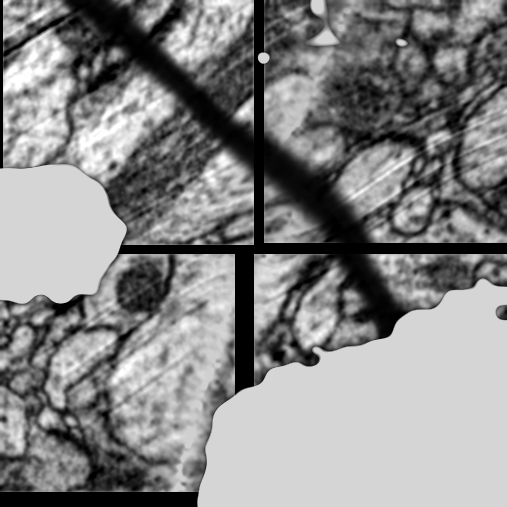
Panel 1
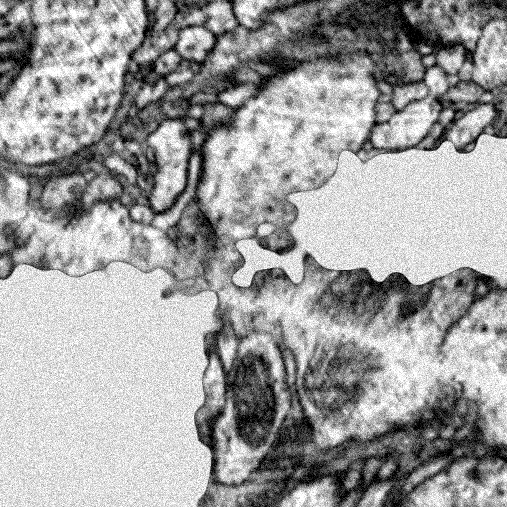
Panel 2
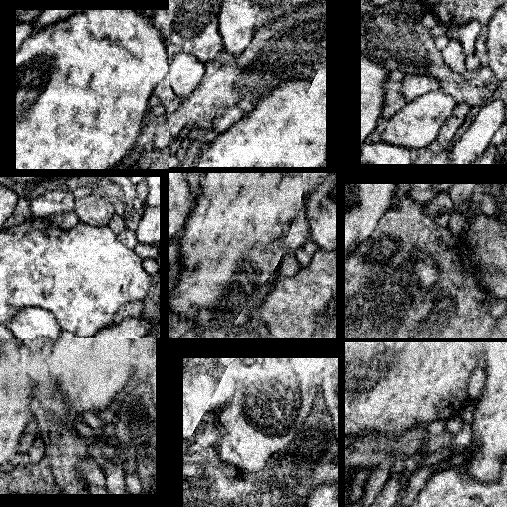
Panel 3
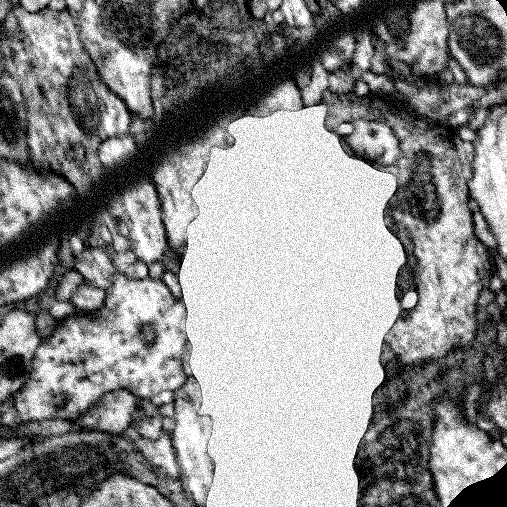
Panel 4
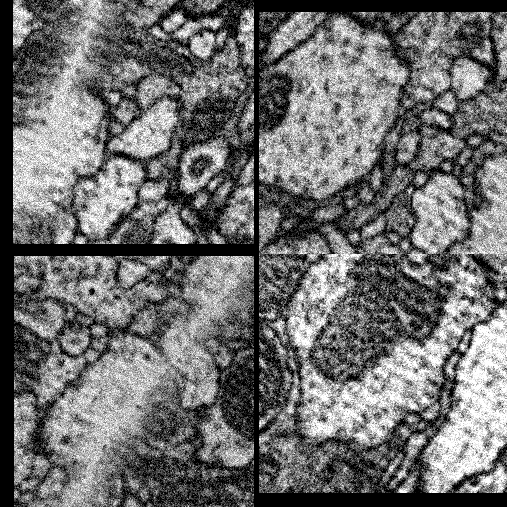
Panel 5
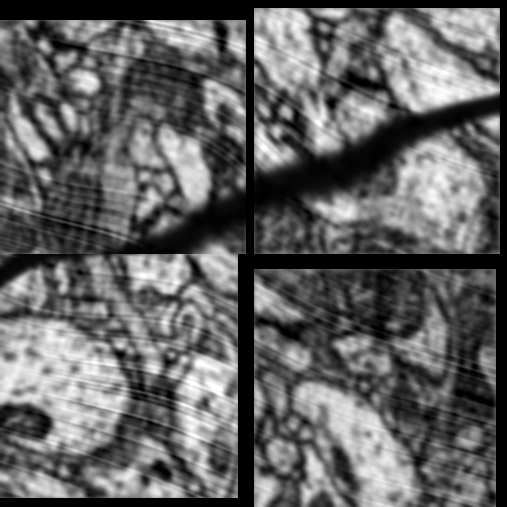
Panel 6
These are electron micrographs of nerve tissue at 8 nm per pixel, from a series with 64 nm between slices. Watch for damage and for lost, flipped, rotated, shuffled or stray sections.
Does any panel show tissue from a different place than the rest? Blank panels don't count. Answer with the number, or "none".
none

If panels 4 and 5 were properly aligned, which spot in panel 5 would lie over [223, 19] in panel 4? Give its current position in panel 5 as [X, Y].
[137, 3]

